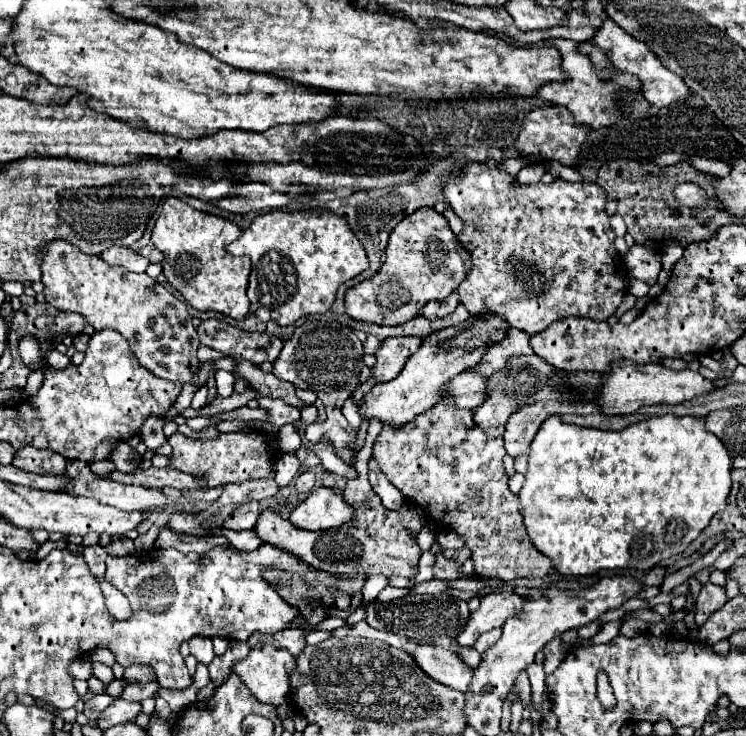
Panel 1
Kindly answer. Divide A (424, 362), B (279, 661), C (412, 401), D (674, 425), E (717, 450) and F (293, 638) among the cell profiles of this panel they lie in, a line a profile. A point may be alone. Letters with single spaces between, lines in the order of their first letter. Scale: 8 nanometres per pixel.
A C
B
D E
F

